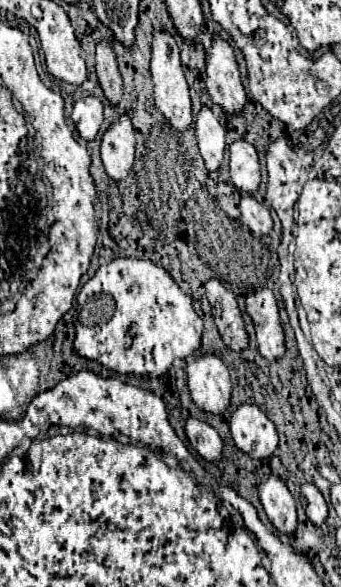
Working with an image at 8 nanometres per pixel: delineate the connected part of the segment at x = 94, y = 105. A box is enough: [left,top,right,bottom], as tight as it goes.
[71,95,103,139]

